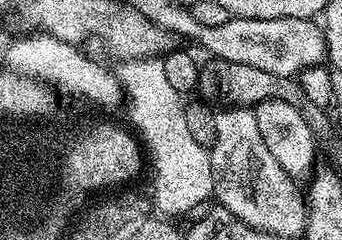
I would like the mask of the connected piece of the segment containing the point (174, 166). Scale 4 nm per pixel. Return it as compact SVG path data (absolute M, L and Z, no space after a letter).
M159 57L129 59L119 65L117 78L125 93L130 118L137 128L135 131L147 155L152 155L154 180L150 185L155 209L161 215L179 218L213 197L213 168L209 149L197 144L187 130L183 95L171 87L163 62Z

